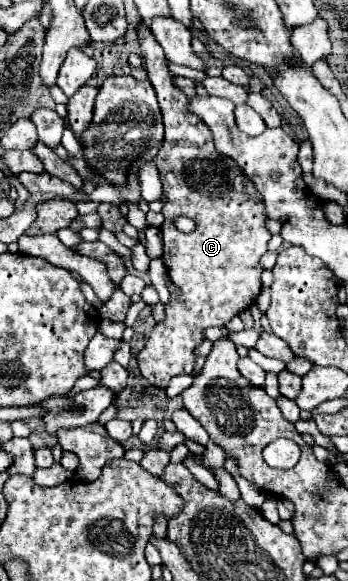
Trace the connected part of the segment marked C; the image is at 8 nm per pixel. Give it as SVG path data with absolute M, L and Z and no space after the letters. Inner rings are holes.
M140 24L138 28L138 38L140 38L140 48L144 54L146 62L146 72L148 80L152 82L160 110L164 116L164 140L154 156L156 168L160 170L160 180L162 180L162 200L164 208L162 214L166 222L162 224L162 238L164 238L164 264L168 268L168 276L174 282L174 286L180 290L178 296L170 296L170 302L166 304L166 318L158 322L144 344L144 348L138 354L138 368L142 376L156 388L166 388L172 376L178 374L192 374L194 364L196 364L196 348L198 344L204 342L204 330L210 326L226 326L234 316L238 316L242 310L254 304L258 292L260 292L260 274L262 274L262 264L260 256L268 250L268 242L272 234L266 228L266 210L262 208L262 198L258 196L258 190L254 184L250 184L244 176L238 164L234 166L228 158L222 158L212 142L210 130L202 120L192 116L186 110L188 96L178 90L172 82L172 74L166 66L166 56L162 46L154 40L152 32L146 28L146 24ZM178 214L186 214L196 220L198 228L192 234L182 234L172 226L172 218Z

